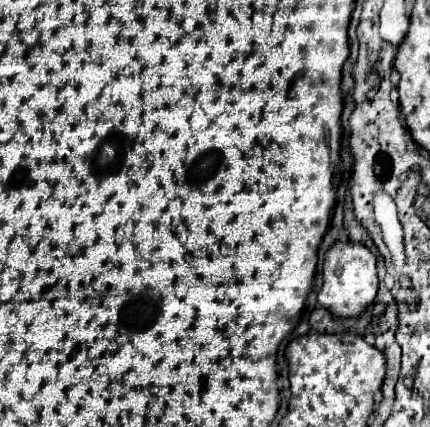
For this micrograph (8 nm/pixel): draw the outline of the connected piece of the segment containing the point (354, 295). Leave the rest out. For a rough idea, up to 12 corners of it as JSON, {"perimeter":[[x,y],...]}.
{"perimeter":[[336,242],[318,304],[358,318],[376,298],[376,256]]}

